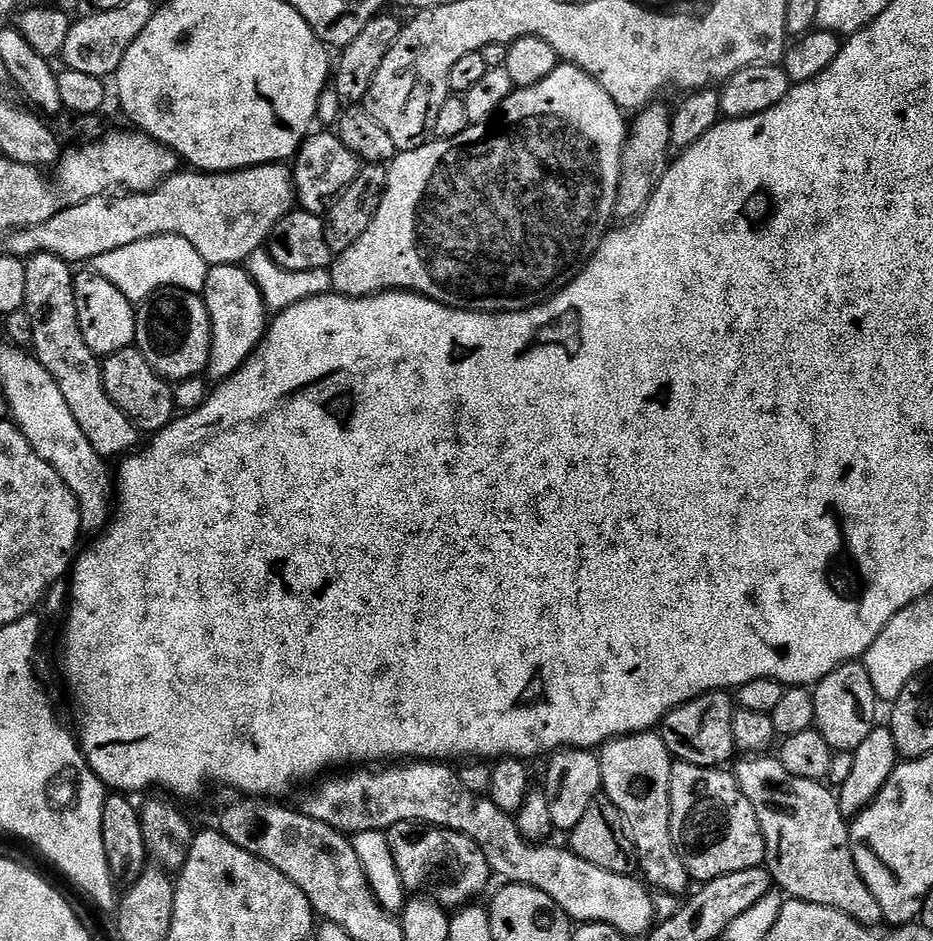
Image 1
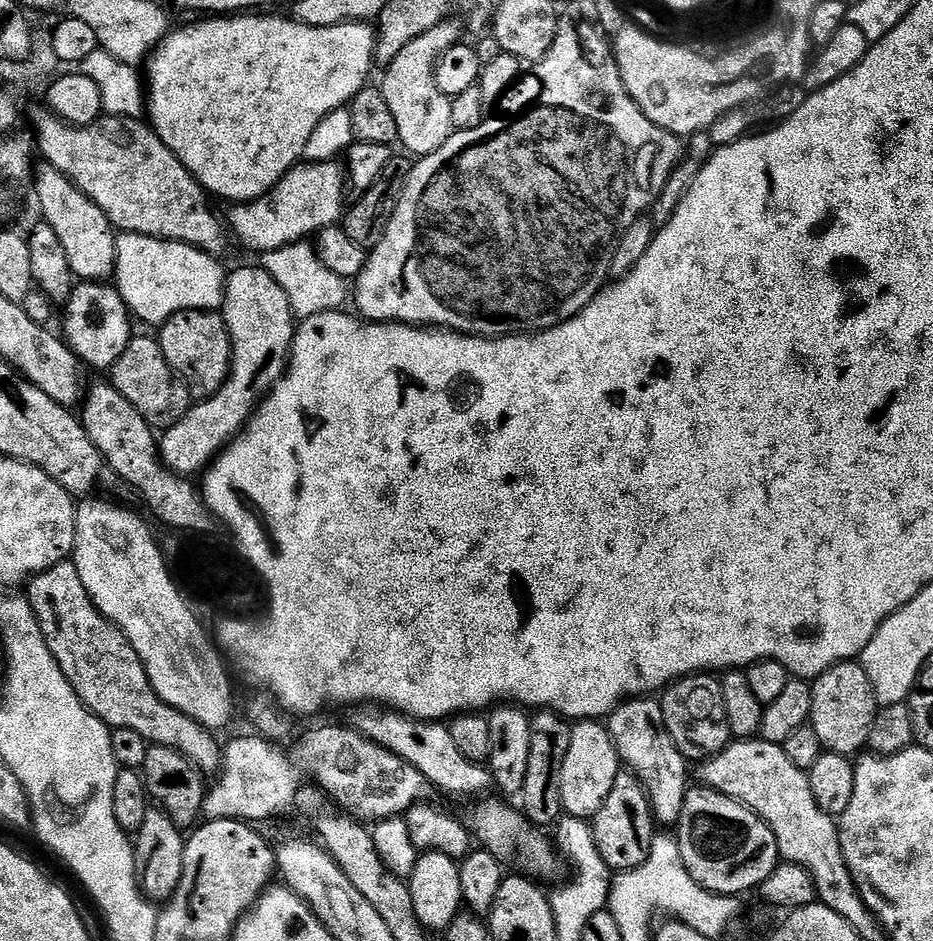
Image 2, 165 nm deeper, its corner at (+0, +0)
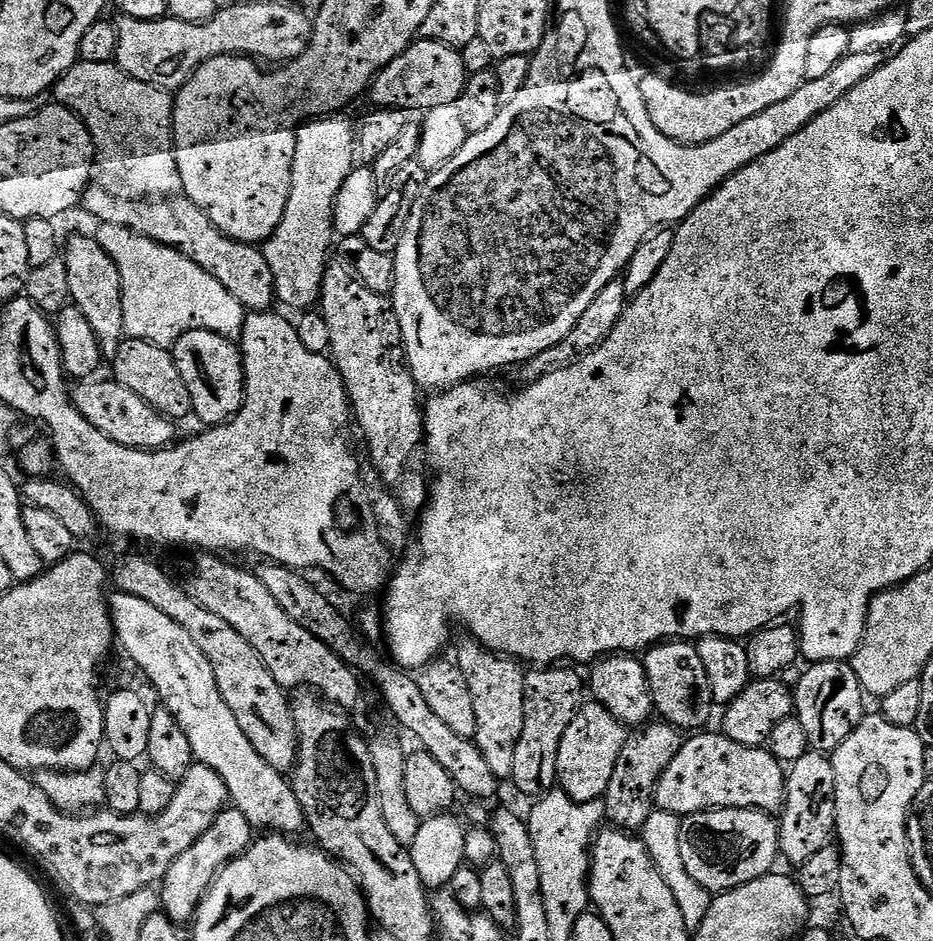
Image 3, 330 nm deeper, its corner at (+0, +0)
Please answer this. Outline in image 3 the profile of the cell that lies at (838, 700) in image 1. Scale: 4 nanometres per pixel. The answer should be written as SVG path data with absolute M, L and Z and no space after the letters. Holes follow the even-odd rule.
M821 660L813 663L809 668L812 669L801 678L800 685L795 685L794 712L799 716L802 726L806 726L809 745L817 752L831 754L838 746L842 746L842 742L846 742L846 738L850 738L852 731L864 720L866 693L851 663L842 660Z

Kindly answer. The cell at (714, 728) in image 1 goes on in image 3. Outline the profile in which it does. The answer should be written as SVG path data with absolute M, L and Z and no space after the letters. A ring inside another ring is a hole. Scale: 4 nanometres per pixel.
M669 640L662 644L653 644L643 653L642 663L650 682L655 715L663 723L672 724L685 734L699 733L711 725L708 723L712 720L712 708L714 709L712 687L706 666L702 666L702 654L698 654L695 643L686 640Z

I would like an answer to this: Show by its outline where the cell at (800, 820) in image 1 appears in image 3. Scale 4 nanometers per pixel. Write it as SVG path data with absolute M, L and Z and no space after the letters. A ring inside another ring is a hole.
M704 730L699 734L689 735L678 750L674 762L666 766L656 787L655 807L661 812L674 812L681 818L687 818L696 812L710 812L713 808L755 808L761 812L776 814L783 809L787 794L785 765L767 747L742 746L728 736L715 736L712 730Z

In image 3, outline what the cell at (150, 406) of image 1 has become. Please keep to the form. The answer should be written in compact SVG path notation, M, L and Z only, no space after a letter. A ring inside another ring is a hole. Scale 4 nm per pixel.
M128 338L121 343L111 364L111 375L118 383L132 390L134 394L138 394L138 398L142 398L150 406L154 406L154 410L158 410L169 420L181 422L180 420L193 415L190 390L169 349L159 348L158 345L145 340Z

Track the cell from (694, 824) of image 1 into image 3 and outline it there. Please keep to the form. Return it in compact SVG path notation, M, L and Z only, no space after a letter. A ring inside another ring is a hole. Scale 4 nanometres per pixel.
M713 808L710 812L696 812L692 816L687 817L686 820L686 851L684 854L684 861L688 864L690 876L694 878L701 886L710 894L719 894L728 892L732 888L738 886L746 886L746 882L754 882L758 878L769 875L773 871L772 868L778 861L780 856L780 830L777 821L773 819L769 813L761 812L755 808Z

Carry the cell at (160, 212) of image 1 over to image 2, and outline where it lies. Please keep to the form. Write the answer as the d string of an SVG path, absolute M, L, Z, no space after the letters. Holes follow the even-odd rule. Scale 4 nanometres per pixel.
M336 160L301 162L288 171L262 198L233 203L229 207L232 209L229 210L228 216L226 215L226 224L235 243L237 240L242 247L249 248L250 251L257 252L257 254L263 254L284 248L288 244L299 244L307 241L324 228L339 225L346 211L346 203L344 204L346 172L341 165L340 168L338 165Z

